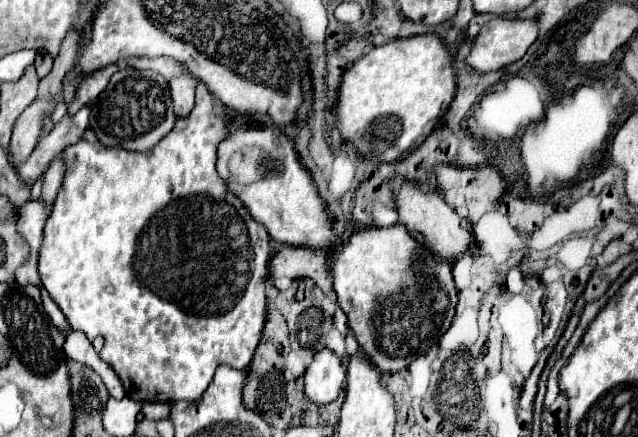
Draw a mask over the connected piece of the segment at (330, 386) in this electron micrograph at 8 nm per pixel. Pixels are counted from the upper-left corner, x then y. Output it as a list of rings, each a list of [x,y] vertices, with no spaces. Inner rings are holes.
[[[328,348],[314,354],[312,364],[304,374],[304,392],[316,404],[328,404],[338,398],[346,370],[342,360]]]

